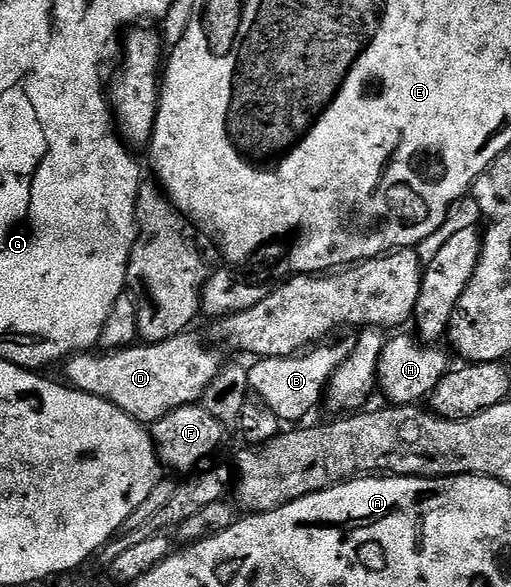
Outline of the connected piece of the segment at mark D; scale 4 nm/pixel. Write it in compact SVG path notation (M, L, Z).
M191 334L175 336L171 340L166 340L160 344L140 343L138 346L130 348L117 348L114 350L104 351L103 356L94 356L94 351L88 350L79 353L78 356L67 357L62 365L62 379L70 387L77 389L78 392L88 392L129 414L134 420L138 420L144 426L155 424L165 414L177 410L186 404L193 404L203 399L203 391L213 382L213 378L219 372L221 361L220 353L212 350L206 343L202 344L199 340L194 340Z

